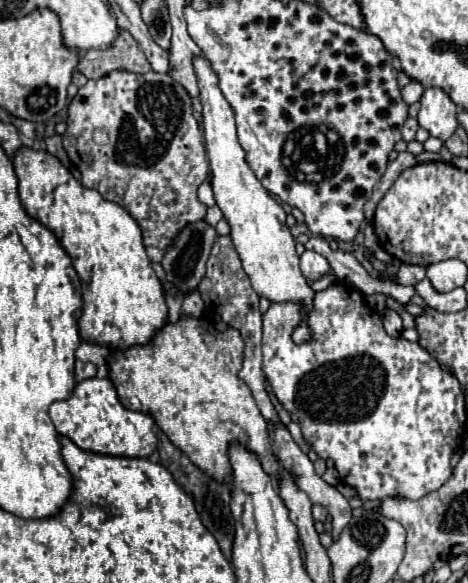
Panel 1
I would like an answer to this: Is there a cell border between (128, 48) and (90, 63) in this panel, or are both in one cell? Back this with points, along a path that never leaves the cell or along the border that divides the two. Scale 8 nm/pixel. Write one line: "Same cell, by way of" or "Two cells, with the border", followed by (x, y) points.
Same cell, by way of (110, 60)

